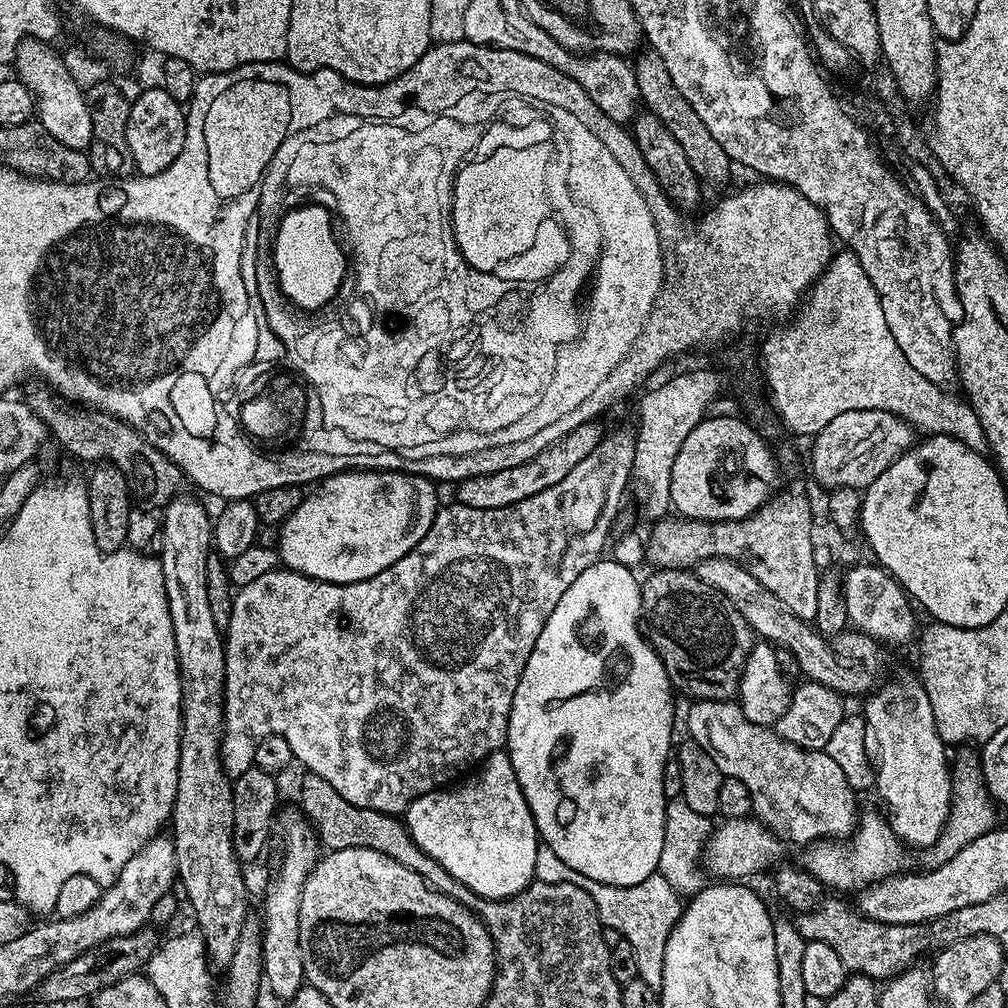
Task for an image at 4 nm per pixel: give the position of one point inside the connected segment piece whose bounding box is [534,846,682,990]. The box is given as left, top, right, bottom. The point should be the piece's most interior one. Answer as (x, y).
(644, 915)

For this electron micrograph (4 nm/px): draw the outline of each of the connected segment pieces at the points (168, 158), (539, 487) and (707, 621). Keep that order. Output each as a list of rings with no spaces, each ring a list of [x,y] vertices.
[[[164,87],[143,89],[140,95],[131,101],[131,106],[126,136],[130,142],[130,154],[134,154],[136,171],[142,174],[158,174],[166,170],[174,162],[174,158],[178,158],[178,154],[182,154],[188,125],[185,109]]]
[[[593,421],[578,426],[572,433],[568,433],[566,437],[542,450],[538,456],[520,466],[496,471],[490,476],[478,475],[461,481],[456,488],[458,490],[457,499],[472,507],[500,509],[502,506],[512,505],[514,502],[522,501],[523,498],[541,493],[542,490],[546,490],[566,478],[566,474],[581,461],[591,445],[601,439],[602,433],[597,426],[598,424]]]
[[[666,568],[663,570],[653,571],[653,576],[643,577],[640,584],[640,614],[638,617],[639,623],[642,625],[642,631],[649,644],[658,654],[658,658],[662,662],[662,666],[668,675],[668,681],[671,682],[673,689],[677,693],[680,692],[684,696],[689,696],[689,701],[695,702],[698,700],[727,700],[731,701],[737,695],[738,685],[740,682],[740,674],[744,667],[746,659],[746,649],[749,647],[748,636],[750,637],[750,629],[748,624],[742,618],[742,614],[738,614],[738,610],[734,610],[734,606],[727,600],[724,595],[718,590],[714,590],[706,582],[702,582],[700,577],[688,570],[679,568]]]

